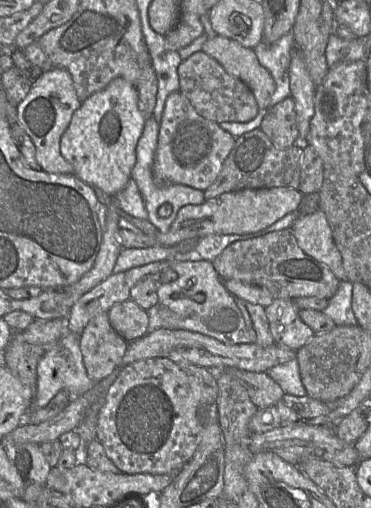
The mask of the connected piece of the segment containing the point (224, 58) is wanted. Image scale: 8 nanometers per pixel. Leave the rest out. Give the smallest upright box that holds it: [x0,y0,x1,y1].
[201,36,276,110]

